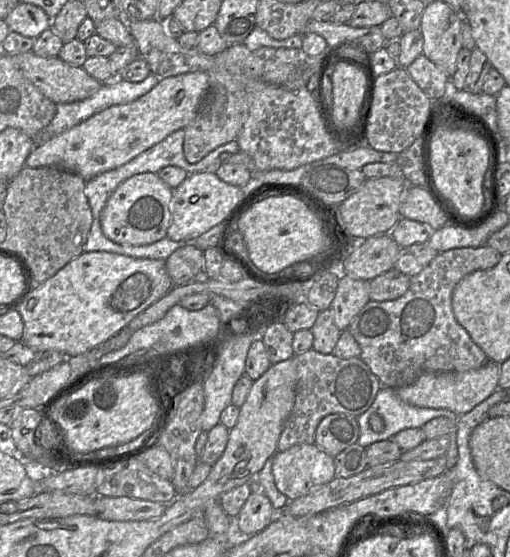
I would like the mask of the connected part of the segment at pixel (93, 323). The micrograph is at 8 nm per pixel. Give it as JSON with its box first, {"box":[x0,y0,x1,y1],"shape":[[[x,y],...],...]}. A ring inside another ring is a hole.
{"box":[17,251,172,357],"shape":[[[104,251],[83,252],[55,275],[37,284],[17,307],[24,323],[21,341],[35,351],[57,350],[67,357],[82,354],[105,342],[129,322],[161,299],[172,288],[165,260],[132,258]]]}

